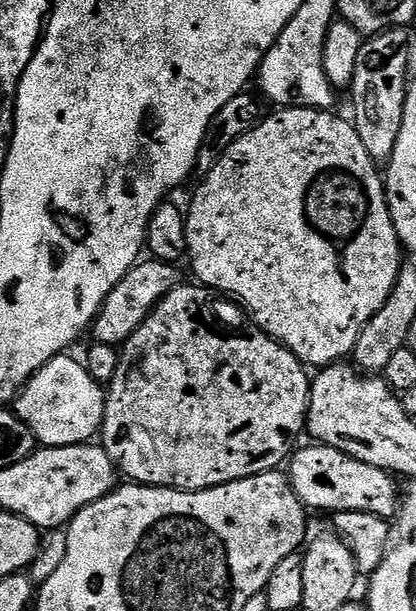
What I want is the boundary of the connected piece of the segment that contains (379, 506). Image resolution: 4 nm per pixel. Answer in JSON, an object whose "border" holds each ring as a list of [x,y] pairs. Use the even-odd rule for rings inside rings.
{"border":[[[314,442],[311,445],[311,448],[299,447],[288,464],[290,485],[307,509],[319,508],[327,514],[367,512],[387,518],[397,513],[400,488],[399,485],[394,485],[396,480],[391,473],[376,466],[368,466],[368,462],[360,462],[340,450],[329,448],[326,444]]]}

